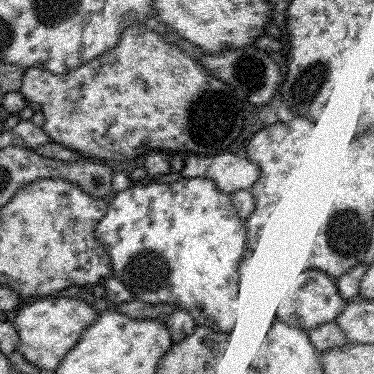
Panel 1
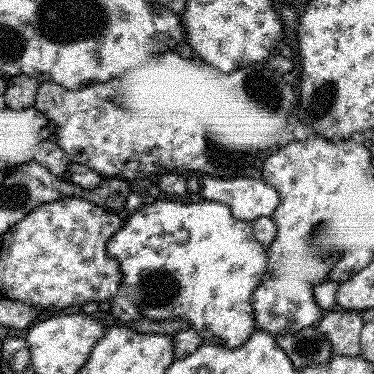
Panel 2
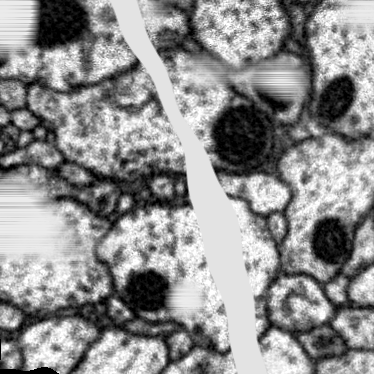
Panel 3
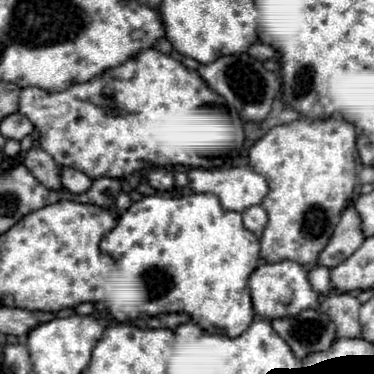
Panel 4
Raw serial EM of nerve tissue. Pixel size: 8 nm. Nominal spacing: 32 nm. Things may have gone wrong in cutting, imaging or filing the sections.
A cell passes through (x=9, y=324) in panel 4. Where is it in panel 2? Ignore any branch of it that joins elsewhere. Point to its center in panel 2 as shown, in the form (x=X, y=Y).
(x=9, y=313)

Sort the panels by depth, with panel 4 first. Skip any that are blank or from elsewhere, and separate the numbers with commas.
4, 2, 3, 1

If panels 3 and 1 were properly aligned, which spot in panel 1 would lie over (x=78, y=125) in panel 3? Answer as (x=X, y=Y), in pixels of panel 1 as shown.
(x=66, y=107)

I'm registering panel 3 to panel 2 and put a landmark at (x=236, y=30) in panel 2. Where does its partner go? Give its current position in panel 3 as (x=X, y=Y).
(x=247, y=27)

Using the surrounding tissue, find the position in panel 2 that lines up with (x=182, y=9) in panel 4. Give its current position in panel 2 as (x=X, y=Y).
(x=208, y=16)

